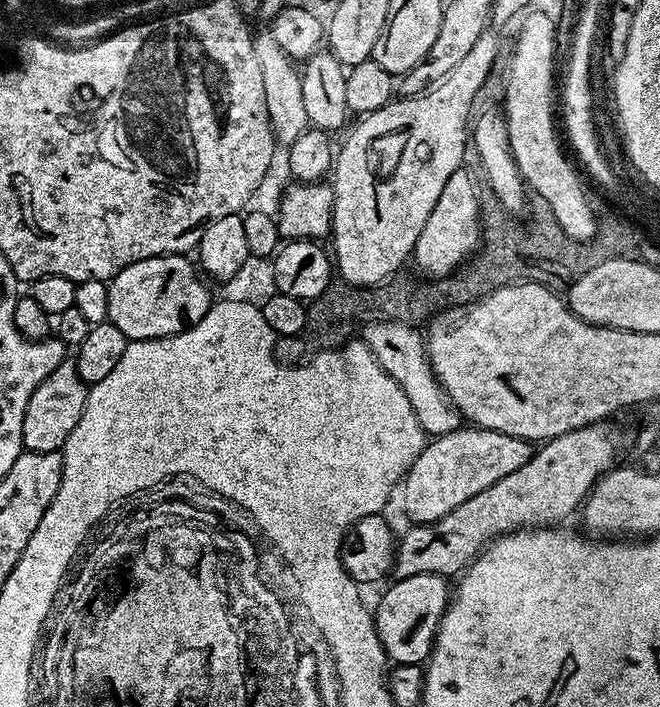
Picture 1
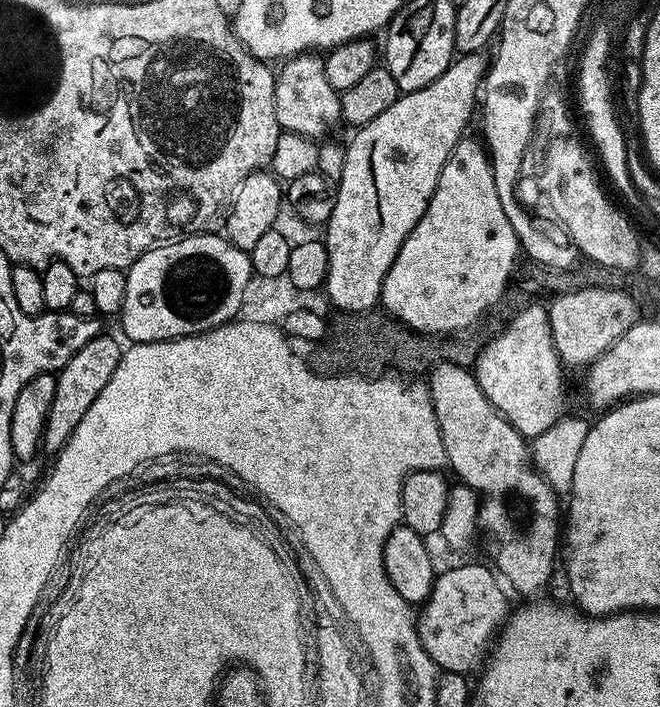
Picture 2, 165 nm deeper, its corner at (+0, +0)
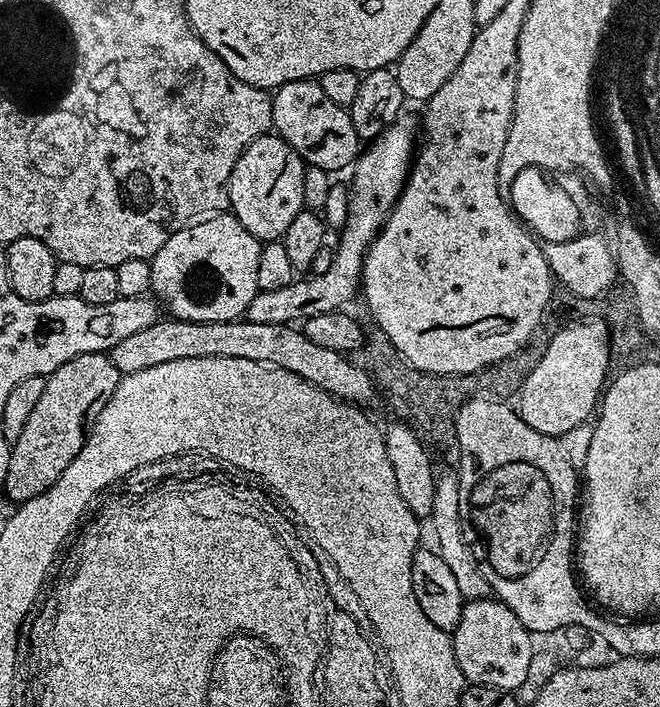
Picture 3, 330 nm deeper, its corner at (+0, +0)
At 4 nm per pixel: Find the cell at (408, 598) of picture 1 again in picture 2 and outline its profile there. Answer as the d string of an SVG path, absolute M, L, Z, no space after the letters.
M464 564L446 571L443 569L432 583L431 594L421 607L422 612L417 615L419 640L441 671L467 676L477 673L510 614L505 587L495 571L486 566Z

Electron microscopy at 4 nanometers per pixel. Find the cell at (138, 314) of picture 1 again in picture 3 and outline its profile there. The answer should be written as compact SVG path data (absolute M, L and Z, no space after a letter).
M217 214L198 220L186 228L177 228L171 238L152 257L151 295L162 305L169 317L190 322L226 322L241 319L252 299L260 291L258 286L258 258L262 241L254 238L242 222L231 214Z

